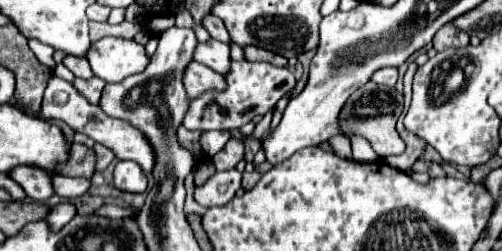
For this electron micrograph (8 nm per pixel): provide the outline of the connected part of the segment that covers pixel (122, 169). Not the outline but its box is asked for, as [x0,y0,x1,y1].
[114,162,148,192]

